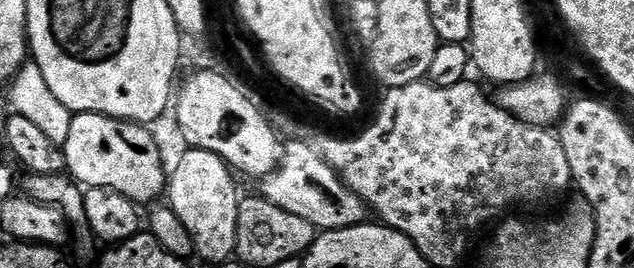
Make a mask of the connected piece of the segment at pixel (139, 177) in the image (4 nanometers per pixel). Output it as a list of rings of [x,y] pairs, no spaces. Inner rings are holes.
[[[78,114],[72,119],[62,149],[67,173],[81,187],[113,190],[137,204],[155,203],[156,197],[165,193],[166,158],[147,125],[105,114]]]

